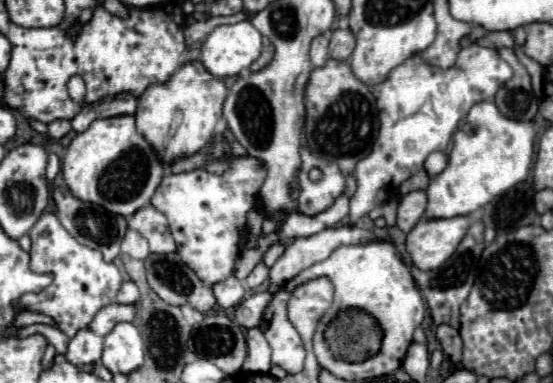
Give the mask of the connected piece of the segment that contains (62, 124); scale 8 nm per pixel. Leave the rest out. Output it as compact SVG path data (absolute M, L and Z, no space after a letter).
M58 119L58 121L52 121L52 123L48 125L48 135L54 137L54 139L60 139L60 137L64 137L70 129L72 129L72 127L70 127L70 123L68 123L66 119Z

